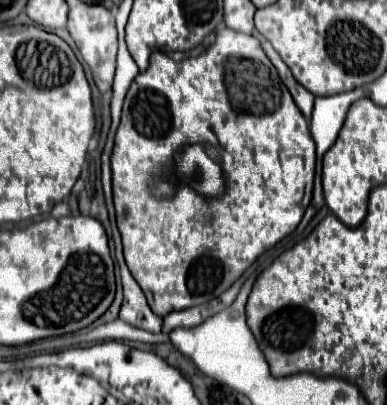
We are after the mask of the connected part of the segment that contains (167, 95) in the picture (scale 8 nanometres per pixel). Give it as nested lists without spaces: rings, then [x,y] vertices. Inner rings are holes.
[[[223,28],[217,32],[217,40],[215,44],[203,52],[197,58],[185,58],[181,62],[175,62],[173,58],[169,58],[167,54],[155,52],[149,60],[149,68],[145,72],[141,72],[135,82],[131,84],[131,90],[127,92],[125,104],[123,104],[123,116],[121,116],[121,124],[117,128],[117,136],[115,136],[115,148],[113,148],[113,156],[111,156],[111,168],[113,168],[113,202],[115,202],[115,210],[117,210],[117,226],[123,238],[123,254],[125,254],[125,262],[133,274],[133,278],[141,284],[147,302],[151,306],[151,310],[157,316],[167,316],[171,312],[177,310],[185,310],[191,306],[199,306],[205,304],[217,296],[221,296],[265,250],[273,248],[279,240],[283,240],[285,236],[289,236],[301,222],[311,198],[313,198],[313,180],[315,180],[315,142],[311,138],[311,132],[307,128],[305,116],[299,112],[299,108],[295,106],[287,86],[281,82],[275,66],[271,64],[271,60],[267,58],[267,54],[263,52],[259,40],[251,34],[243,34],[243,32],[235,32],[229,28]],[[203,142],[207,146],[211,146],[211,154],[215,158],[221,160],[225,178],[227,178],[227,192],[223,198],[217,200],[207,200],[201,194],[197,194],[191,186],[179,186],[175,188],[175,194],[169,196],[157,196],[151,192],[151,180],[157,178],[157,174],[169,166],[173,154],[179,150],[179,146],[185,144],[197,144]]]

